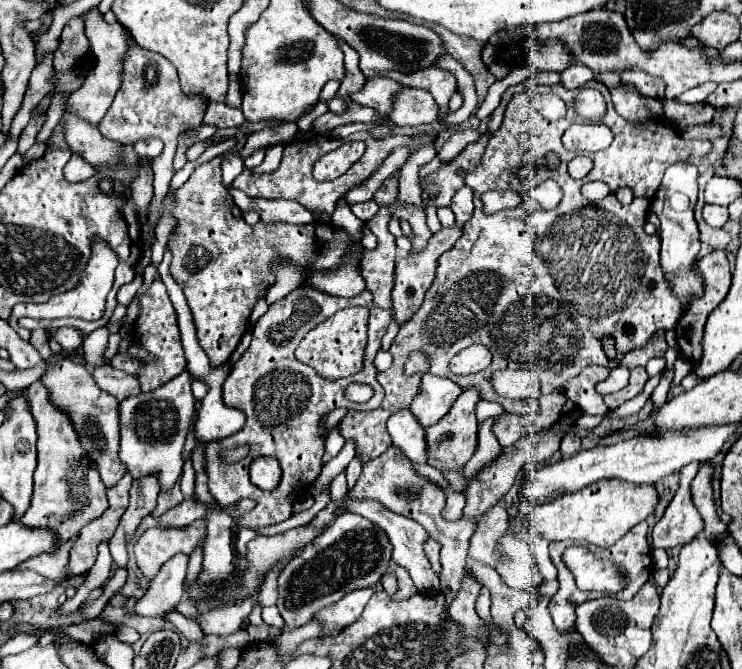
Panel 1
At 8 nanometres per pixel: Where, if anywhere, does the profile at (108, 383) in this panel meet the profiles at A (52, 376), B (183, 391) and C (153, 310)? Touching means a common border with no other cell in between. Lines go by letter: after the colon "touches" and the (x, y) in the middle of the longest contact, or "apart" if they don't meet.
A: touches (101, 388)
B: touches (130, 396)
C: touches (139, 383)

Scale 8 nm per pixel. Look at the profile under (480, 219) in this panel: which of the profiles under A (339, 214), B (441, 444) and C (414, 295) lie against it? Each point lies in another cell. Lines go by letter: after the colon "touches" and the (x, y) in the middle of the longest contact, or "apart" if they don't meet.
A: apart
B: touches (477, 390)
C: touches (434, 277)

